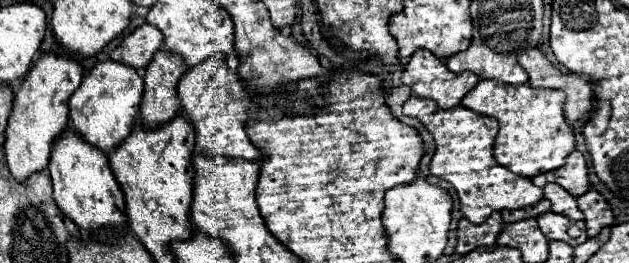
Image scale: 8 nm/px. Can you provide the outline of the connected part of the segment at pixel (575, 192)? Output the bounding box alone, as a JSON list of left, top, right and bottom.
[531,150,591,198]

